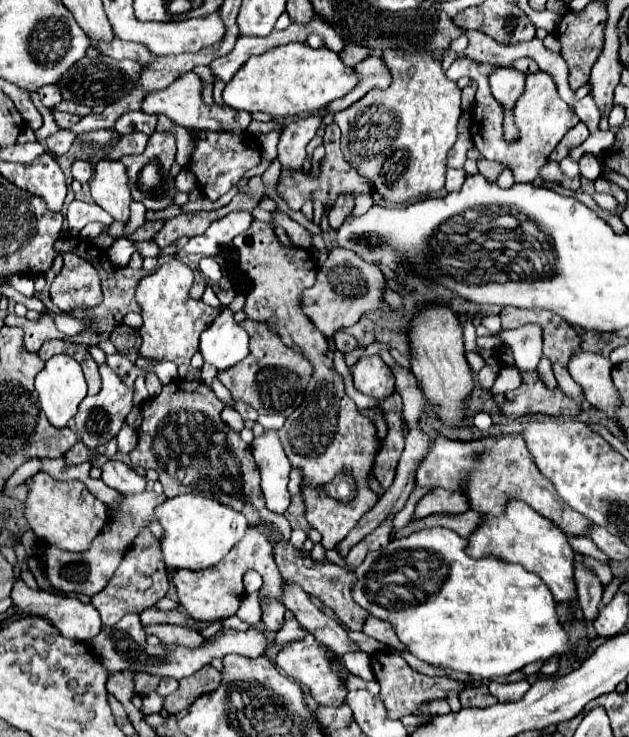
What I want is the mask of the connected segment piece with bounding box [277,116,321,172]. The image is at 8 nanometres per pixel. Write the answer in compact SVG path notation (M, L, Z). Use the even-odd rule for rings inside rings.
M309 116L307 120L297 120L285 126L279 140L279 156L277 156L283 172L289 172L289 170L297 172L303 168L303 162L307 156L305 146L311 142L319 126L321 126L321 118L317 116Z

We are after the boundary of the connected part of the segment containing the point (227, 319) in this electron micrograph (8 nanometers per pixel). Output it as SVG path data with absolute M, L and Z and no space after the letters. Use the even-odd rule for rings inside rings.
M223 308L201 334L199 350L205 362L211 362L219 372L235 366L249 354L249 334L235 322L231 308Z

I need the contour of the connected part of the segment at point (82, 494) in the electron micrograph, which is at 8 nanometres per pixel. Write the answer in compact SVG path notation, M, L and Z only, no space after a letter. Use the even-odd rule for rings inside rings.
M39 472L27 480L29 496L23 502L23 514L41 542L57 546L67 552L89 550L93 538L103 532L109 522L109 508L105 502L95 498L81 480L53 480L49 474Z

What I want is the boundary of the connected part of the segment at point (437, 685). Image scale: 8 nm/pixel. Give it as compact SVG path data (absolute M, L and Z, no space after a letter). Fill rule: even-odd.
M375 652L371 656L371 668L373 668L373 674L375 674L379 686L381 686L381 700L385 702L387 714L393 720L399 720L405 714L417 712L423 702L429 702L435 698L445 698L445 694L449 690L459 692L465 688L465 684L461 684L453 678L447 678L447 676L433 676L431 678L431 676L425 676L421 672L415 672L401 656L395 656L391 652Z

